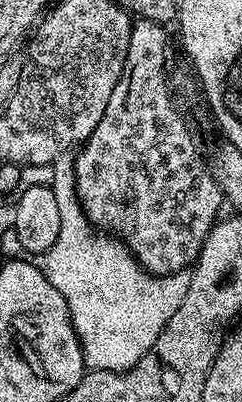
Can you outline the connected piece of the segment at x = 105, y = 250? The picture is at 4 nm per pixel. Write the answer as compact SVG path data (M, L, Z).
M62 158L54 160L51 165L53 181L51 187L55 194L55 202L59 205L59 238L55 238L55 246L51 250L32 257L33 265L38 268L63 294L67 302L67 310L71 314L71 322L75 334L81 343L85 355L86 369L94 372L126 372L163 334L167 322L171 322L171 314L183 306L183 297L189 289L189 272L177 272L173 276L154 276L145 271L139 261L133 259L133 253L120 240L109 234L102 234L94 229L81 209L81 201L77 199L77 179L73 173L73 160Z

